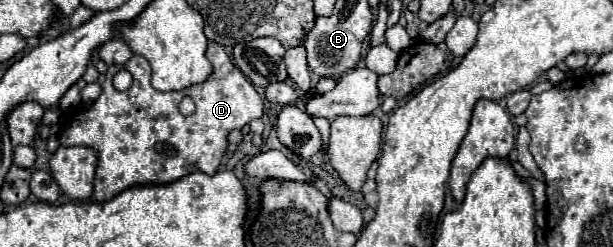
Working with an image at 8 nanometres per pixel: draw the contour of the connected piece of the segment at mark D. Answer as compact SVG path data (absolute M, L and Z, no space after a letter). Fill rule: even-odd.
M214 43L208 45L206 57L212 63L212 75L198 85L182 91L162 93L150 85L150 65L142 55L134 55L122 69L128 69L134 83L128 91L116 91L112 77L120 65L108 67L106 81L100 97L90 109L80 109L68 117L66 129L60 135L60 145L86 145L98 151L94 199L108 201L132 185L170 183L192 171L214 175L228 147L228 133L242 129L252 119L262 117L264 99L256 93L254 85L230 61L226 51ZM190 95L196 111L184 117L178 111L182 97Z

